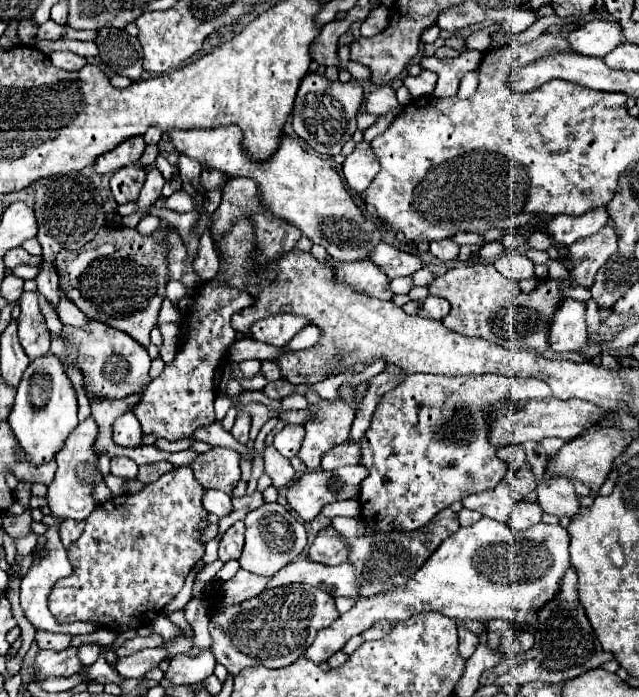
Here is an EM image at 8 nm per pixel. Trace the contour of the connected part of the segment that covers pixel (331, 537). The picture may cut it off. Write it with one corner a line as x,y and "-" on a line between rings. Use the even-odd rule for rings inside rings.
327,527
317,533
313,545
309,547
309,559
323,563
323,565
337,565
347,559
347,547
343,539
333,531
333,527

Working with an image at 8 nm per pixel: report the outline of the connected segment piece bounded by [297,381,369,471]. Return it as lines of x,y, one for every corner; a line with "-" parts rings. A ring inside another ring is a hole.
367,381
359,383
353,387
353,401
345,401
341,395
335,399
335,401
327,401
327,399
321,399
317,405
311,405
309,407
309,419
303,423
303,427
307,429
307,439
303,439
303,445
301,445
301,451
299,451
299,459
307,465
309,471
317,471
319,465
321,465
321,457
331,451
335,445
343,443
349,439
349,431
351,431
351,425
353,425
353,419
355,419
355,413
359,411
359,405
365,397
365,391
367,391

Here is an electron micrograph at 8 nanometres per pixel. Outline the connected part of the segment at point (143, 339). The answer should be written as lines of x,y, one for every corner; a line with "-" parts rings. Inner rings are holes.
103,225
91,243
77,251
59,251
55,259
55,269
59,273
59,287
71,303
75,303
91,321
105,323
109,327
121,329
139,341
143,347
149,345
149,331
157,325
157,315
165,299
165,285
169,277
167,253
169,253
169,227
165,231
157,229
153,235
141,235
137,229
127,229
123,225
-
157,233
163,237
157,239

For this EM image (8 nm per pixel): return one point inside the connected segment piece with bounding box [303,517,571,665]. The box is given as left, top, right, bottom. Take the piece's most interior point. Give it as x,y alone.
485,571

